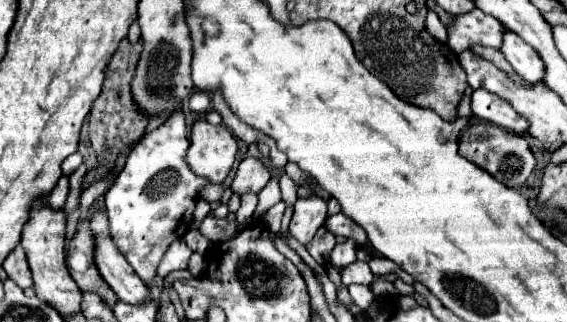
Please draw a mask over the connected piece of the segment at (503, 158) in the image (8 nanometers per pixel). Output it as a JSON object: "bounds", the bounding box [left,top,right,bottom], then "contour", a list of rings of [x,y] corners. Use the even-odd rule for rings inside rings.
{"bounds":[460,122,536,188],"contour":[[[488,122],[470,124],[462,132],[462,136],[460,136],[460,154],[464,158],[468,158],[470,162],[474,162],[476,166],[490,172],[498,182],[502,182],[504,186],[510,186],[510,188],[520,188],[528,180],[530,172],[536,166],[534,154],[530,150],[528,142],[520,134],[504,130],[504,128],[488,124]]]}

